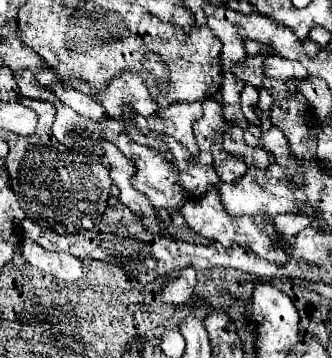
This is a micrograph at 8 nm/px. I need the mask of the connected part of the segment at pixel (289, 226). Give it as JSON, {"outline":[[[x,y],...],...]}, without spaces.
{"outline":[[[276,215],[276,217],[274,217],[274,225],[276,225],[276,231],[278,231],[284,239],[290,239],[290,237],[294,237],[298,231],[306,229],[308,225],[312,225],[312,221],[306,219],[306,215]]]}

